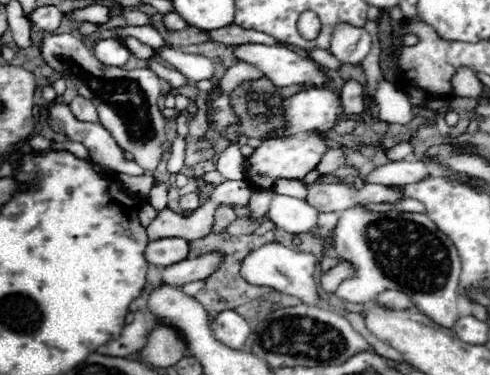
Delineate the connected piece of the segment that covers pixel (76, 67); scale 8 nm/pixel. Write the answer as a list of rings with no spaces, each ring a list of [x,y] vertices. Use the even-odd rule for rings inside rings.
[[[48,33],[42,41],[42,59],[66,79],[72,79],[78,93],[94,103],[100,123],[112,133],[120,149],[132,153],[134,161],[140,163],[144,171],[154,171],[158,167],[162,161],[166,129],[164,117],[156,105],[156,99],[160,97],[160,79],[152,69],[126,71],[122,67],[108,67],[96,59],[82,39],[68,33]]]

